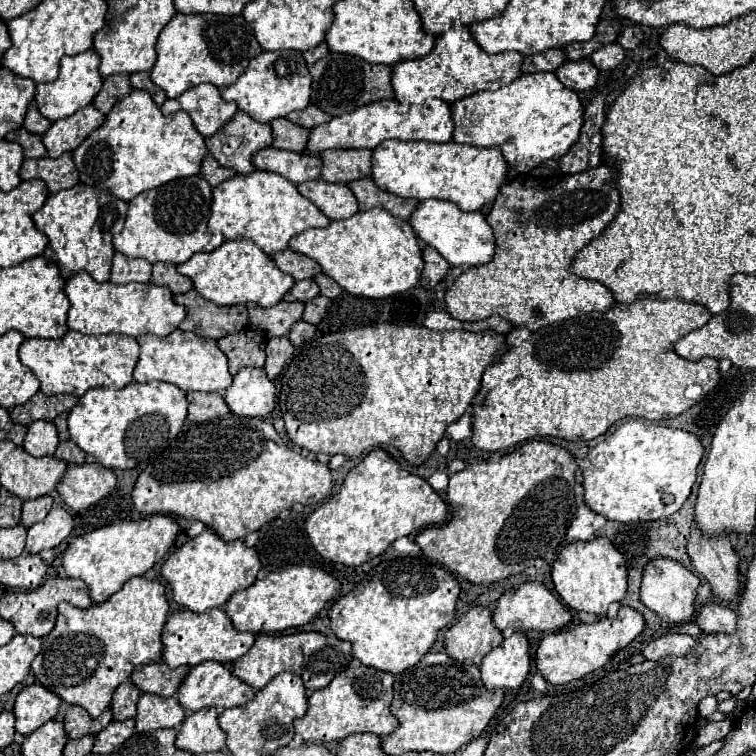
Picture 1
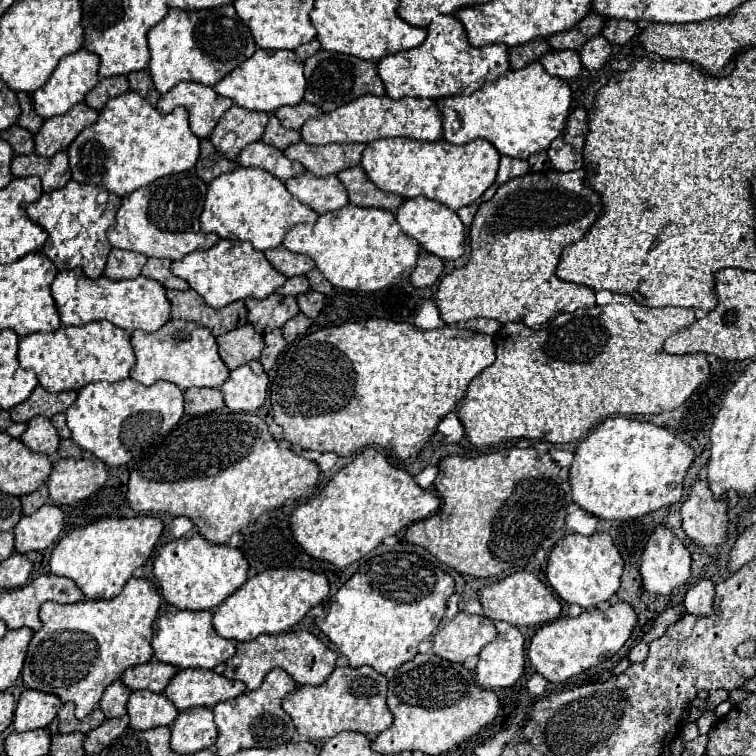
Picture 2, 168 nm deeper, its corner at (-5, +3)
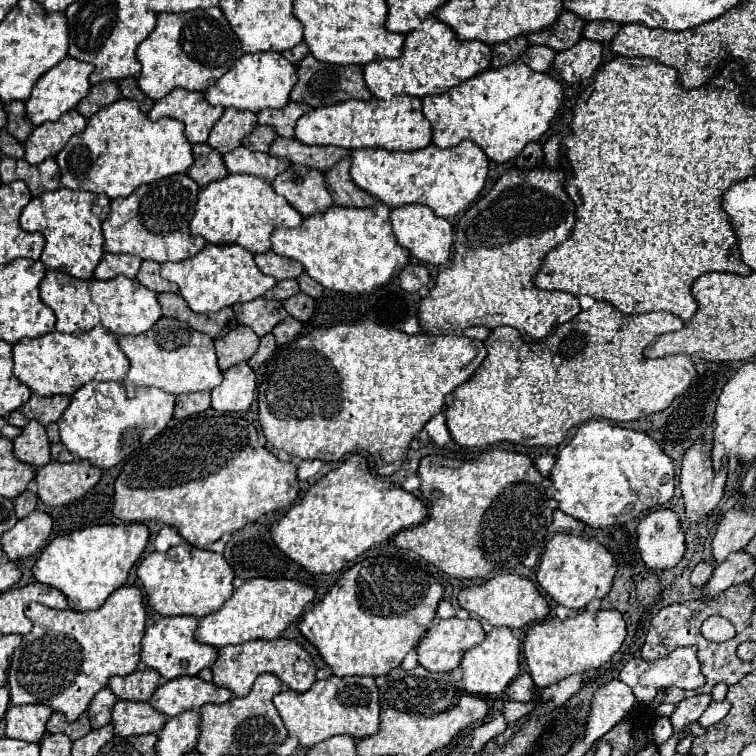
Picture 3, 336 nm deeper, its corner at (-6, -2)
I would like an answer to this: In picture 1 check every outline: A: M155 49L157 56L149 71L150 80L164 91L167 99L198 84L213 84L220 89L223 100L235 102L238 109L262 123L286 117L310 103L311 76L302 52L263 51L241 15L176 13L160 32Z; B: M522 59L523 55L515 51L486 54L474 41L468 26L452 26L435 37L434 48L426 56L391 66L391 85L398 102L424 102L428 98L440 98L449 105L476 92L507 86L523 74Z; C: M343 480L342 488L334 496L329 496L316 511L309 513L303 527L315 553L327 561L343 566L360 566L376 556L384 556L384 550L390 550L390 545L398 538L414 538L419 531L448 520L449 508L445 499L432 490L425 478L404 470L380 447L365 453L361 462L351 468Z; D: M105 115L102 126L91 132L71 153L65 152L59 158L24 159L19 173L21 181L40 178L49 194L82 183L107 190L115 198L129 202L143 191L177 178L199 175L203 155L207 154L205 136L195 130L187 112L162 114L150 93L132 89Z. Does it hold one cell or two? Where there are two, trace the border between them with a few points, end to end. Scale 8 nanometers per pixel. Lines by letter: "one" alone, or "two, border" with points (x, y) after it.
A: two, border (263, 51), (249, 60), (245, 68), (231, 84), (220, 89)
B: one
C: one
D: two, border (71, 153), (74, 168), (79, 182)

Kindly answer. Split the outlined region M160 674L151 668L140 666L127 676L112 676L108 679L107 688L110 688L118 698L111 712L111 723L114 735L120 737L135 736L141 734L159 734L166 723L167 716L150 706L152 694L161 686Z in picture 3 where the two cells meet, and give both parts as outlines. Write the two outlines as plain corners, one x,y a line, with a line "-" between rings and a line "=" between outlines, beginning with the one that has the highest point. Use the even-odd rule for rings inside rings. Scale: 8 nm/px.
140,666
127,676
112,676
108,679
110,688
119,700
149,702
152,694
161,686
160,674
151,668
=
119,700
111,712
114,735
120,737
159,734
167,716
150,706
149,702

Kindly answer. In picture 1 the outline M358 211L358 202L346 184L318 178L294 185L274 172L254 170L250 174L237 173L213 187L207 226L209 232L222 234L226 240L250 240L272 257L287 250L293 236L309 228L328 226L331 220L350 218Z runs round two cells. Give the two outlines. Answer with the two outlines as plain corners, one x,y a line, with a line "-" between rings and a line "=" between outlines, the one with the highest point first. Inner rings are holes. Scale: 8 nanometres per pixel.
254,170
250,174
237,173
213,187
207,226
209,232
222,234
226,240
250,240
257,249
272,257
287,250
293,236
309,228
323,228
330,222
318,206
302,197
290,180
274,172
=
321,178
296,185
298,192
318,206
328,219
350,218
358,212
358,202
346,184
330,183

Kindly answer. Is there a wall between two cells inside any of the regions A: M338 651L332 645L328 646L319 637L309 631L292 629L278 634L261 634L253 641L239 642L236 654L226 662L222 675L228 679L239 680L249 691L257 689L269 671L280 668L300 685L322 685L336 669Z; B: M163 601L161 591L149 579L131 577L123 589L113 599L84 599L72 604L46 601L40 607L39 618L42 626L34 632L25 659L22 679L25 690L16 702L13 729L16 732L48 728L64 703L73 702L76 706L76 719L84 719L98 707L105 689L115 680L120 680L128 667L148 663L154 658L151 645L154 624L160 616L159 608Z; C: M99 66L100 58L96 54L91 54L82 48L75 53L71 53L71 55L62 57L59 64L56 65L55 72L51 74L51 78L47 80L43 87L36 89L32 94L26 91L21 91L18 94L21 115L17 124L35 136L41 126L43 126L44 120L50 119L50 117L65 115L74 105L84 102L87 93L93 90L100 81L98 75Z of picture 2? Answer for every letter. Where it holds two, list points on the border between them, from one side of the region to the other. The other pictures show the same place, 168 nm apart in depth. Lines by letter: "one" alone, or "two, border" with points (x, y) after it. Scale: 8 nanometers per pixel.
A: one
B: two, border (26, 688), (50, 692), (63, 703)
C: two, border (32, 94), (32, 107), (43, 120)

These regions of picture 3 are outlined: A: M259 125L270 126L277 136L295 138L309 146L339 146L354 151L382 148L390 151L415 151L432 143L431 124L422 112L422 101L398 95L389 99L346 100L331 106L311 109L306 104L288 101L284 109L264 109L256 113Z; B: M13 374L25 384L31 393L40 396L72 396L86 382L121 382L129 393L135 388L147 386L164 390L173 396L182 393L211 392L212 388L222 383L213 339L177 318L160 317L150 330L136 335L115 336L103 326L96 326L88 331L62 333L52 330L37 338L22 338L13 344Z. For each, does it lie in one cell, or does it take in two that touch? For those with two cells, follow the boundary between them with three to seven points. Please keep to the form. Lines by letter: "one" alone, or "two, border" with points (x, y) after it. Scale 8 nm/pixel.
A: two, border (311, 109), (306, 111), (295, 122), (295, 137)
B: two, border (118, 337), (117, 343), (120, 351), (129, 363), (129, 367), (121, 381)

